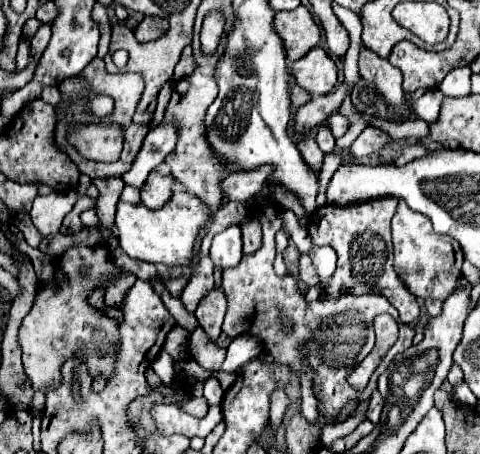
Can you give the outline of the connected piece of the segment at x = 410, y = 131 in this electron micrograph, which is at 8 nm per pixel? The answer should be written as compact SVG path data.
M361 113L365 117L370 125L382 129L389 134L389 137L393 140L401 140L407 138L419 139L426 137L429 134L429 127L427 122L422 119L416 119L405 121L401 124L380 119L375 116L369 116Z

